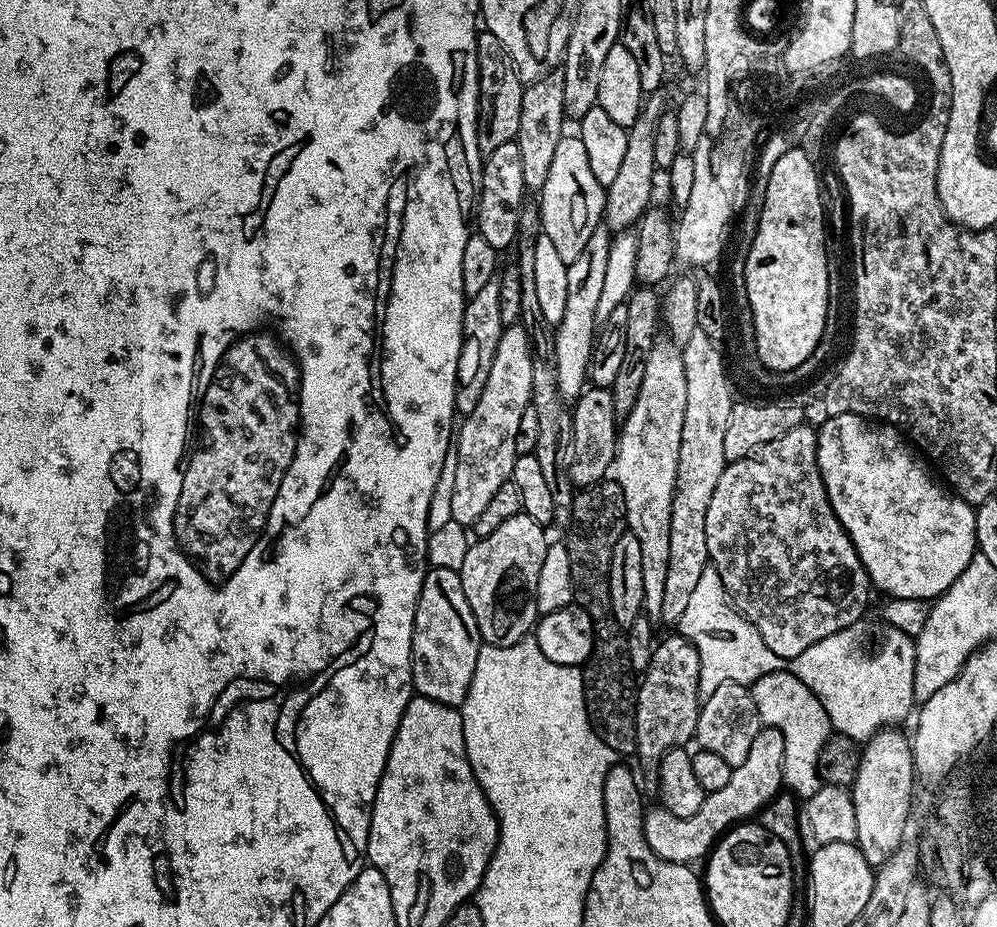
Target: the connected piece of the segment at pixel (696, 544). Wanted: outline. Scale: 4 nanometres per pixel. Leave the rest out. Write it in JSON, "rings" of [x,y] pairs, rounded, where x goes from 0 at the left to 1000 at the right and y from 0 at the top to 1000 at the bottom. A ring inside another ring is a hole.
{"rings":[[[699,357],[692,360],[692,369],[684,373],[686,398],[688,399],[688,451],[684,451],[684,481],[680,485],[680,511],[676,524],[676,537],[672,550],[672,611],[668,611],[668,638],[664,641],[664,658],[661,668],[677,674],[684,667],[684,658],[692,650],[696,632],[704,624],[704,615],[711,612],[708,593],[708,550],[716,534],[716,524],[724,516],[727,503],[724,477],[728,472],[728,455],[732,455],[732,442],[736,435],[734,419],[730,415],[730,401],[726,398],[726,384],[721,380],[719,368]]]}

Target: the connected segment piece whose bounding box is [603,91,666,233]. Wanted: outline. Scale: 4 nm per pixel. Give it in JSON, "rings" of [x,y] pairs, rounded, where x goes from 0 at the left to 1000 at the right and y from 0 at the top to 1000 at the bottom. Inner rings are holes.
{"rings":[[[665,98],[655,99],[647,107],[646,115],[642,118],[640,127],[634,138],[629,139],[630,152],[628,153],[628,167],[624,170],[624,180],[616,196],[608,201],[606,208],[606,236],[615,251],[625,250],[641,243],[646,228],[655,219],[654,193],[660,189],[656,175],[656,140],[660,136],[660,127],[668,120]]]}

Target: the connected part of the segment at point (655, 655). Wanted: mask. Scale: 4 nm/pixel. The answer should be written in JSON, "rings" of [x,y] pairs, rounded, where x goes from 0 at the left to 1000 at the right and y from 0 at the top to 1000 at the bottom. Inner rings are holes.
{"rings":[[[681,684],[670,686],[659,694],[654,701],[651,721],[640,734],[638,743],[638,809],[637,814],[643,816],[651,826],[657,825],[674,807],[689,804],[697,795],[700,783],[700,770],[704,752],[702,749],[702,715],[700,703],[688,687]]]}

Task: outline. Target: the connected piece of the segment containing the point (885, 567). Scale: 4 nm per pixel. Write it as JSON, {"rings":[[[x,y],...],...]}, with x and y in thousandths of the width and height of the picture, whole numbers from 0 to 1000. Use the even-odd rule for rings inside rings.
{"rings":[[[853,446],[831,448],[828,453],[826,458],[821,458],[818,467],[820,507],[824,511],[832,546],[849,572],[874,633],[884,634],[891,645],[938,648],[957,629],[961,619],[973,611],[975,599],[981,593],[979,548],[944,521],[937,509],[935,515],[934,507],[930,505],[932,502],[904,463],[890,455]]]}

